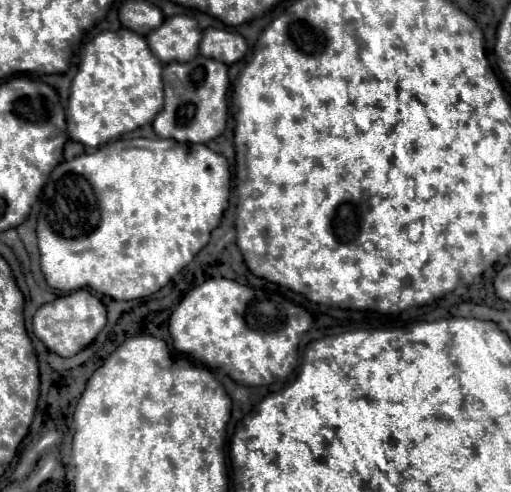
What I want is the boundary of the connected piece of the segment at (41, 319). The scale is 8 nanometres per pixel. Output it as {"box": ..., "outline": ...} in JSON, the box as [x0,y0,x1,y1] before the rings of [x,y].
{"box":[32,289,106,357],"outline":[[[86,289],[74,291],[70,295],[58,297],[52,303],[42,305],[32,319],[32,329],[34,335],[56,355],[60,357],[74,357],[76,353],[80,353],[84,347],[88,347],[96,335],[102,331],[102,327],[106,325],[106,307],[102,305],[102,301],[92,295]]]}

